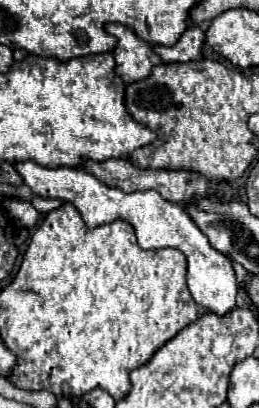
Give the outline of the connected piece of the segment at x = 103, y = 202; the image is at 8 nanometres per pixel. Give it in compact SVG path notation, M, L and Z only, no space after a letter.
M32 160L28 162L16 162L16 172L22 176L24 184L32 188L32 192L40 198L56 198L62 202L70 202L76 206L76 210L82 214L82 220L88 228L96 228L108 222L114 222L116 218L126 220L134 226L138 244L146 250L158 250L158 248L176 248L184 252L188 260L188 290L196 304L204 306L208 312L214 312L218 316L228 316L236 306L238 298L238 282L232 270L230 260L214 250L210 242L206 240L204 232L190 220L190 214L180 206L164 200L156 190L146 192L132 192L126 194L120 188L106 186L98 178L90 176L88 172L80 168L44 168Z

